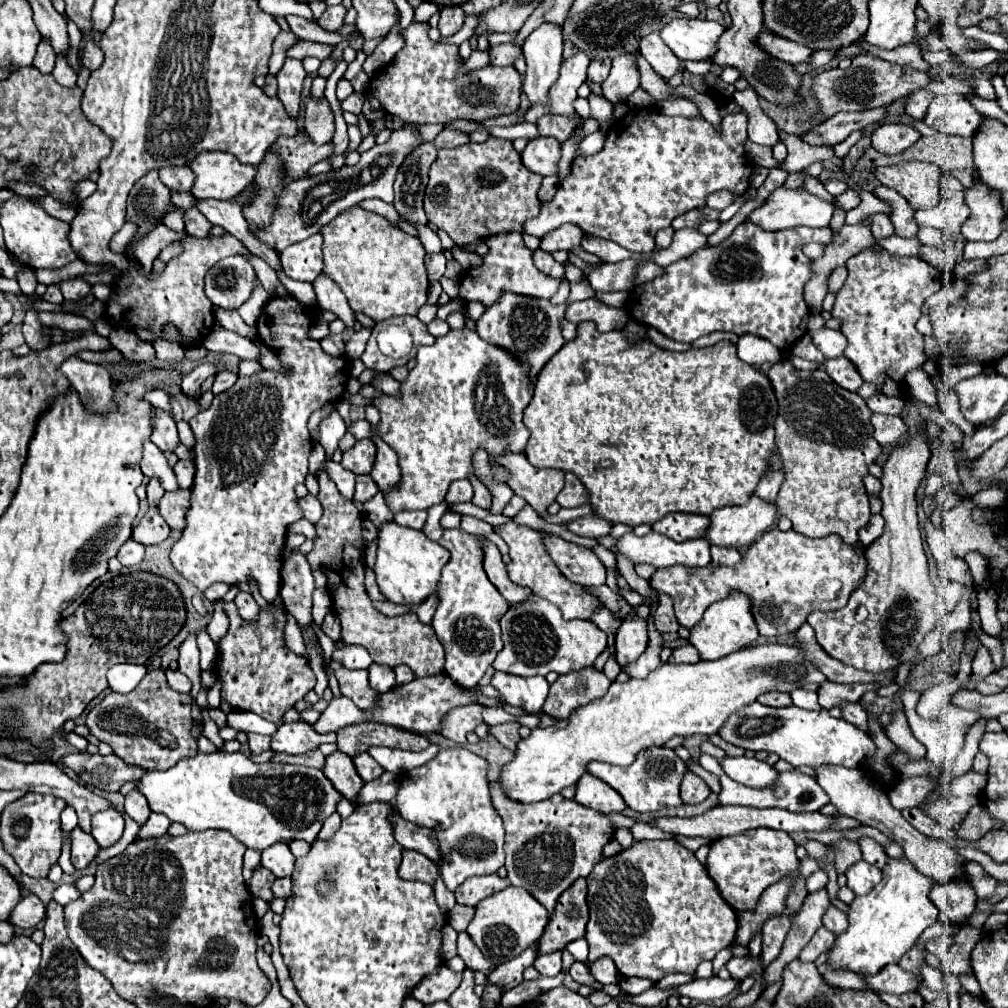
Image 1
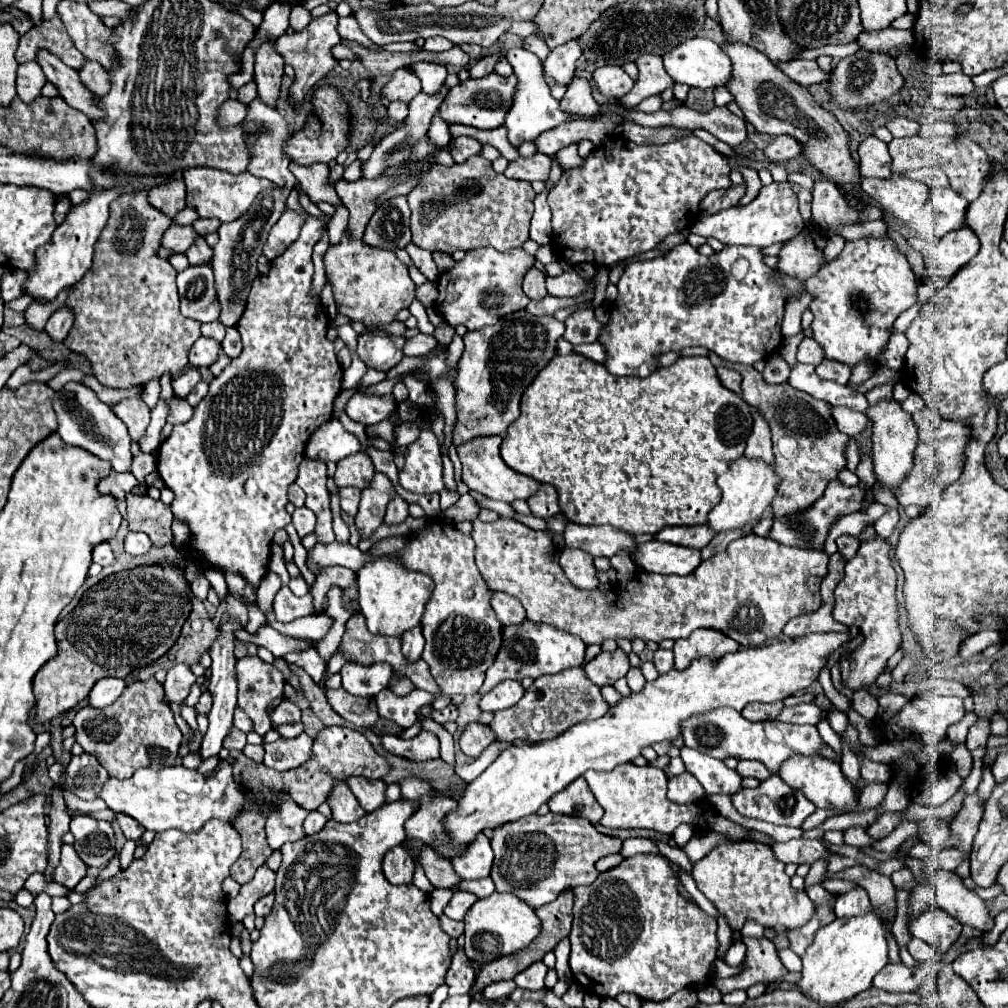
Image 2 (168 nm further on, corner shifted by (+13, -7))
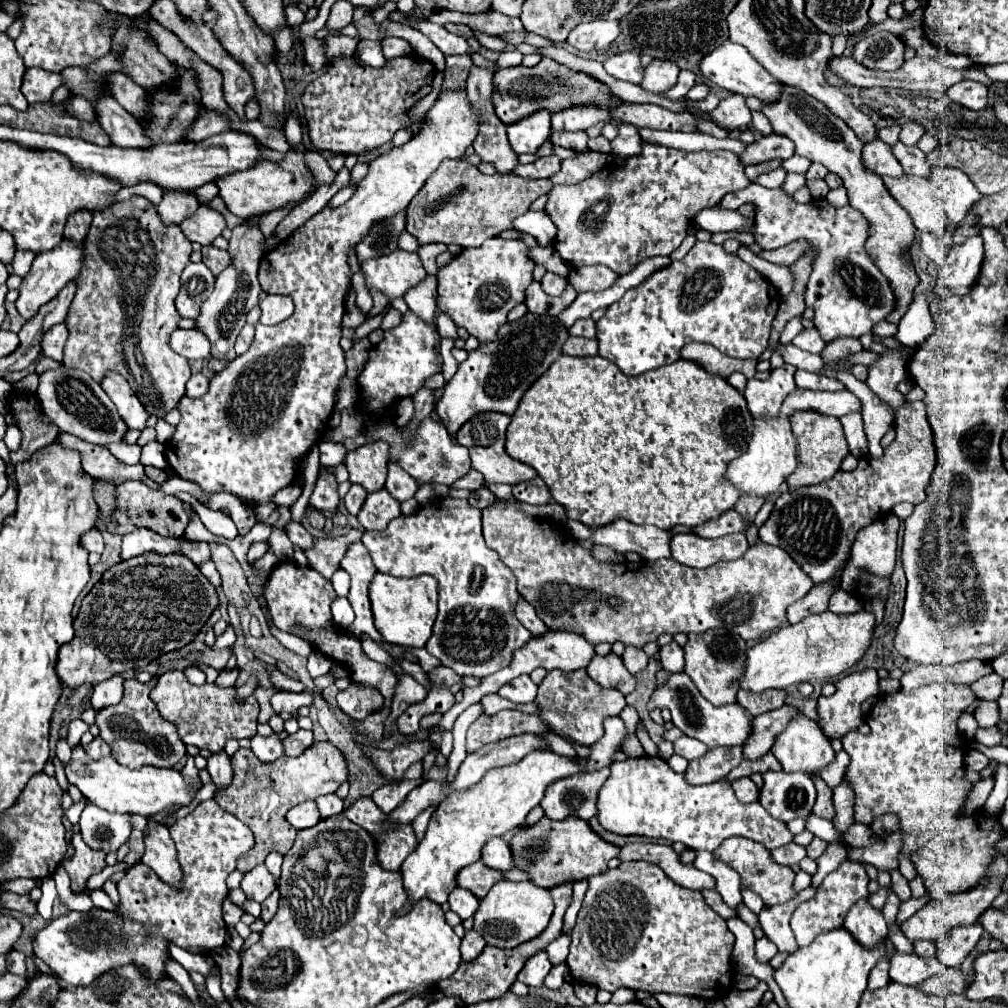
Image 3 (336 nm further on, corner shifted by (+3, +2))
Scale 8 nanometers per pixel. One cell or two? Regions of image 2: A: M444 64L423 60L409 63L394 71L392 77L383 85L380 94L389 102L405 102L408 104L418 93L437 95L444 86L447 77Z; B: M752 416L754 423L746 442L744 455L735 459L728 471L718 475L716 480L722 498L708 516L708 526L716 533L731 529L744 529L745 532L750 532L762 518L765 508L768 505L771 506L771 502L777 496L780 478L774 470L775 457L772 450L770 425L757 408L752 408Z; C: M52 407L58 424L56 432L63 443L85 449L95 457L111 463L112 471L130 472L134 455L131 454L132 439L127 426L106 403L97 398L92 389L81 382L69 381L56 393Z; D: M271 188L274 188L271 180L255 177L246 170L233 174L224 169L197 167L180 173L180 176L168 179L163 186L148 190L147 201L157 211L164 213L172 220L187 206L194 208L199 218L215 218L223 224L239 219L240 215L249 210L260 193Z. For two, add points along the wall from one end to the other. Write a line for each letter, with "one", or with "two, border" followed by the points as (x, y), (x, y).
A: two, border (407, 67), (417, 76), (421, 83), (422, 91)
B: two, border (744, 455), (748, 458), (761, 459), (773, 466)
C: one
D: two, border (180, 175), (185, 186), (186, 205)

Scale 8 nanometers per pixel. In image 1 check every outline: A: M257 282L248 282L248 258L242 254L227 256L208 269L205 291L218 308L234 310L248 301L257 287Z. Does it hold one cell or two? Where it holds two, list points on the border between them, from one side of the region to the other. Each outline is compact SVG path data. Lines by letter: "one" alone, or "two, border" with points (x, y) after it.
A: one

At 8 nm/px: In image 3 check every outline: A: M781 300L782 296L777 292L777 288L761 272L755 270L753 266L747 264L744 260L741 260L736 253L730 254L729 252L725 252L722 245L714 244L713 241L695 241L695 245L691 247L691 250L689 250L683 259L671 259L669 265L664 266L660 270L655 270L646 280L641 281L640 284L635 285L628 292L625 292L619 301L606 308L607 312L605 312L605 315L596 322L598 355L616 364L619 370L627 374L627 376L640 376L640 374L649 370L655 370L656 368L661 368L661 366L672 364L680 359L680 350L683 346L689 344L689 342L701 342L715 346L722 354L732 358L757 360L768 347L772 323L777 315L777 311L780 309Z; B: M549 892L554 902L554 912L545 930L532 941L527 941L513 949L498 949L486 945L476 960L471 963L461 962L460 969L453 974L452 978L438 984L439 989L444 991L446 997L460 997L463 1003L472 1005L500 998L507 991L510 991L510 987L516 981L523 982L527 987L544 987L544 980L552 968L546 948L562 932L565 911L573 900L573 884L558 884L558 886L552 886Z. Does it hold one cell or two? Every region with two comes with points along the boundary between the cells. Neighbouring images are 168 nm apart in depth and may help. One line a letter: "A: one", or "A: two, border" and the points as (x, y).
A: one
B: two, border (545, 951), (537, 951), (525, 963), (516, 976), (517, 980)

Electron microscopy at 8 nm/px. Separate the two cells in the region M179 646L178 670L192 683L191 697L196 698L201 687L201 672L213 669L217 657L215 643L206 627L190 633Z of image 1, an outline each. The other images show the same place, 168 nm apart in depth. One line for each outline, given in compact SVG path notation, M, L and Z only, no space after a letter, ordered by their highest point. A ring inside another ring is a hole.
M206 627L201 628L197 633L197 644L200 649L200 669L202 671L213 669L217 657L217 643L215 643Z
M190 633L179 646L178 670L192 683L191 697L196 698L201 687L200 649L197 634Z

